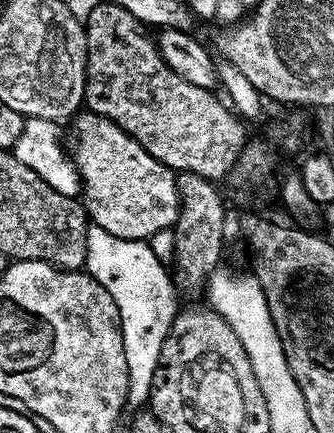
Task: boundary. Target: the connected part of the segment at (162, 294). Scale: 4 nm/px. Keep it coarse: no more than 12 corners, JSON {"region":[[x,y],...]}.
{"region":[[87,229],[88,275],[113,297],[127,407],[151,397],[177,314],[150,242]]}

